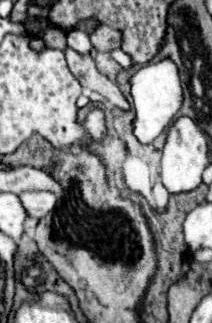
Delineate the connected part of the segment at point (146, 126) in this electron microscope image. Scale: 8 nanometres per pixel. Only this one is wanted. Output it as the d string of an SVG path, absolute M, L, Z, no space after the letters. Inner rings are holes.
M160 59L160 61L150 61L148 65L136 69L128 77L128 83L130 83L132 109L134 109L132 133L142 145L148 145L168 129L168 125L174 121L174 117L180 111L180 105L184 101L180 75L172 59Z

